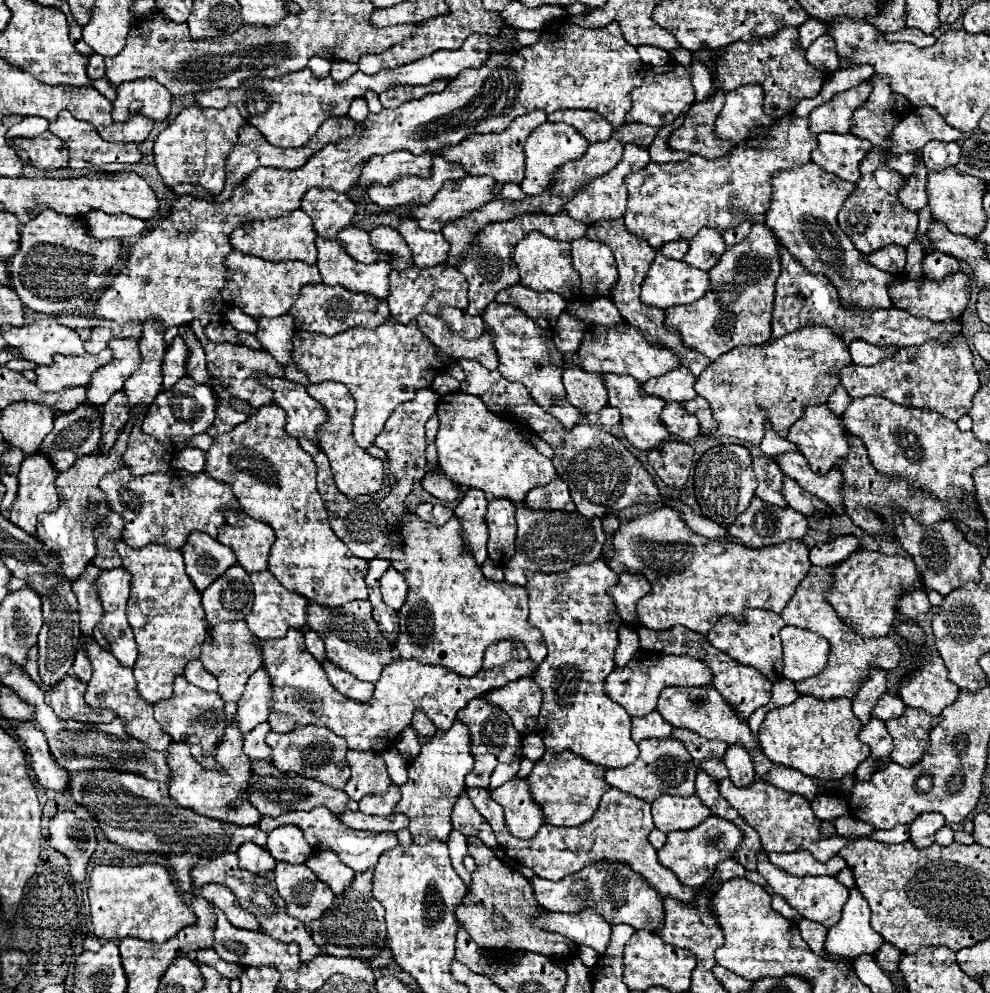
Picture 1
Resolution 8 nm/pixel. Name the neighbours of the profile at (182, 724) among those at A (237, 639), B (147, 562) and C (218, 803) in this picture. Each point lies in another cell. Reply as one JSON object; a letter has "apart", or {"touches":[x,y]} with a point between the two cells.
{"A":{"touches":[220,697]},"B":{"touches":[172,690]},"C":{"touches":[215,747]}}

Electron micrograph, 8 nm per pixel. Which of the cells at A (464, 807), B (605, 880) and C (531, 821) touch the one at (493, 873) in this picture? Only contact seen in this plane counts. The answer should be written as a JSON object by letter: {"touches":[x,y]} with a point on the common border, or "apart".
{"A":{"touches":[481,841]},"B":{"touches":[534,894]},"C":"apart"}

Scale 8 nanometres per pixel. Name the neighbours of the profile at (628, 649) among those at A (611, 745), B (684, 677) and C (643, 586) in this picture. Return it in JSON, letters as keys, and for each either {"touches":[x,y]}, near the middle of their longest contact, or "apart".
{"A":{"touches":[616,644]},"B":{"touches":[628,660]},"C":{"touches":[629,625]}}

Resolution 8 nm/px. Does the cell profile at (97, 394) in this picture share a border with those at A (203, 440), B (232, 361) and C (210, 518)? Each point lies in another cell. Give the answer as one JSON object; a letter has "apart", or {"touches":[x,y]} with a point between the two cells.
{"A":"apart","B":"apart","C":"apart"}

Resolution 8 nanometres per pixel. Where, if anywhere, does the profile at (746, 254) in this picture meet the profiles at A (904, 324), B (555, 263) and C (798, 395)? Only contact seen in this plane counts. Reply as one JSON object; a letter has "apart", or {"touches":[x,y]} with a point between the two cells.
{"A":{"touches":[774,288]},"B":"apart","C":{"touches":[738,346]}}

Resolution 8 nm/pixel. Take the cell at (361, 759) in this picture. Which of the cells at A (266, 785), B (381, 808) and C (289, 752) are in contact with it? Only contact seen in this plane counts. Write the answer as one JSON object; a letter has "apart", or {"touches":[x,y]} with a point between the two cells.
{"A":{"touches":[349,796]},"B":{"touches":[374,793]},"C":{"touches":[349,768]}}

